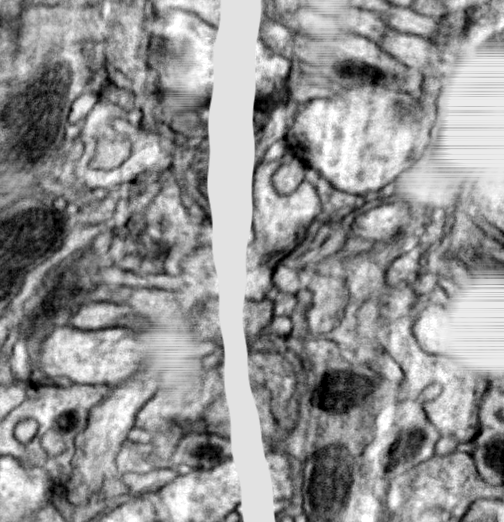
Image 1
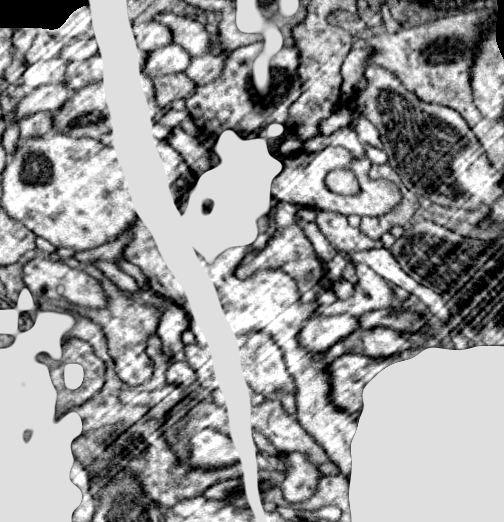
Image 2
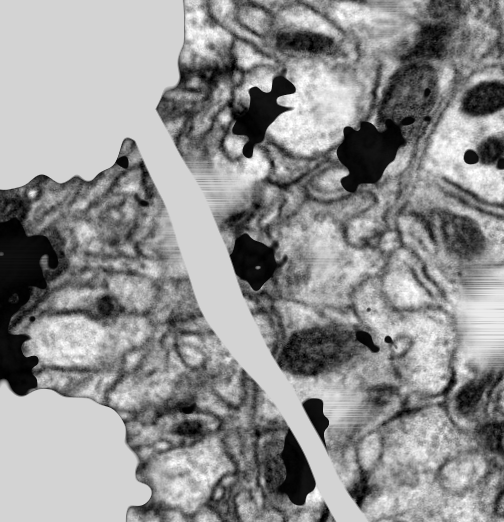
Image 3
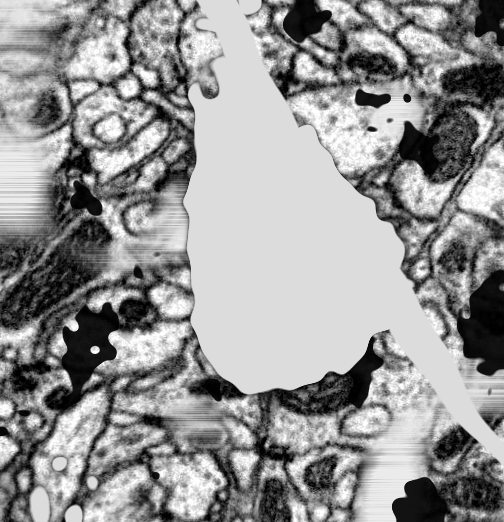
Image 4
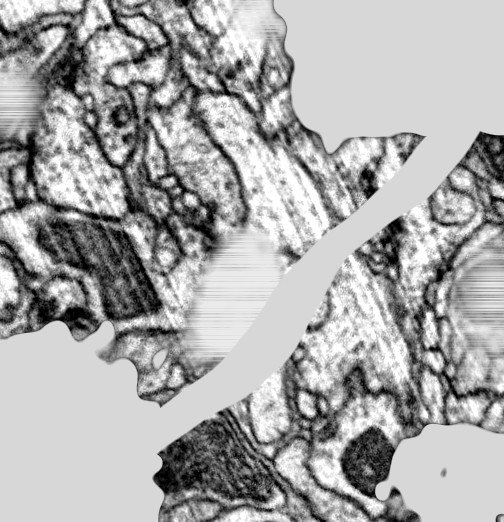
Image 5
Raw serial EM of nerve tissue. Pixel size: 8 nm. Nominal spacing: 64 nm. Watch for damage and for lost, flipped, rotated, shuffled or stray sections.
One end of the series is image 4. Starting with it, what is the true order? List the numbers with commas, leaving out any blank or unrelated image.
4, 3, 1, 2, 5

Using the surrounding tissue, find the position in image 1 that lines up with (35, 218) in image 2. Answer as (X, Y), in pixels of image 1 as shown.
(402, 160)

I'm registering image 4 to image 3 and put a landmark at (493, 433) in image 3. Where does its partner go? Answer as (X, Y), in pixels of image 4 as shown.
(470, 488)

